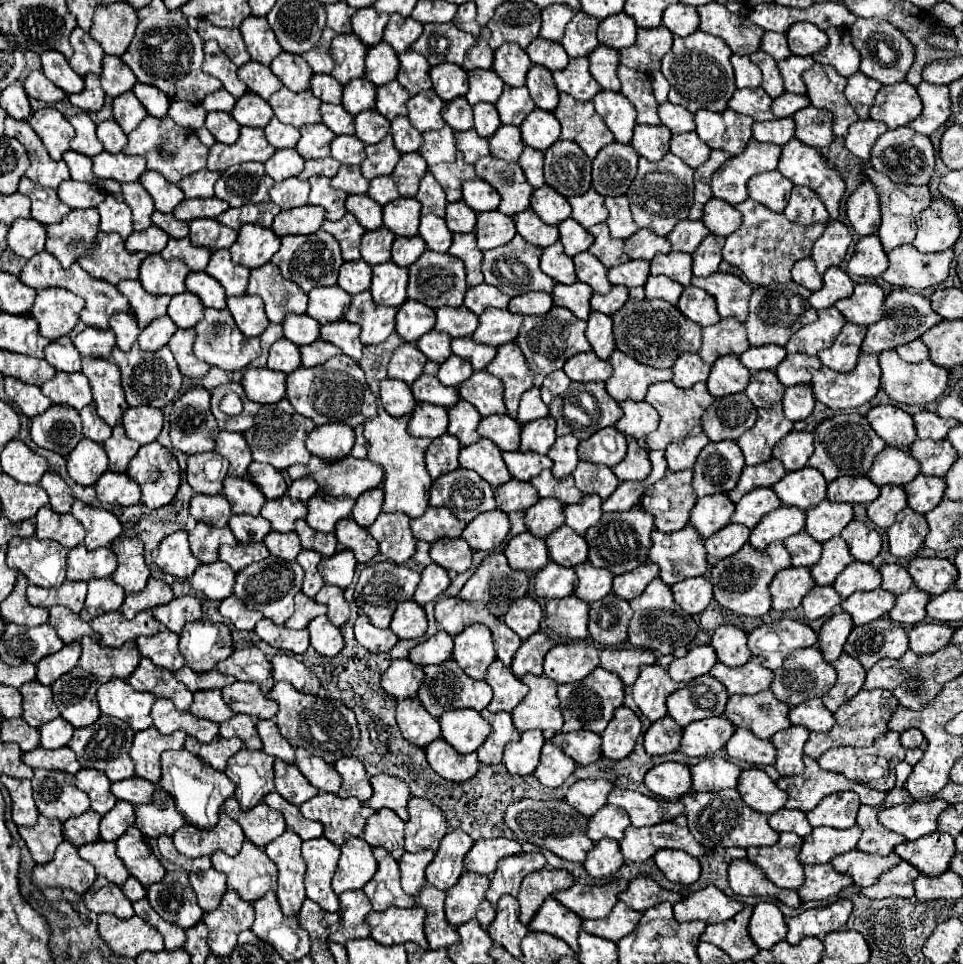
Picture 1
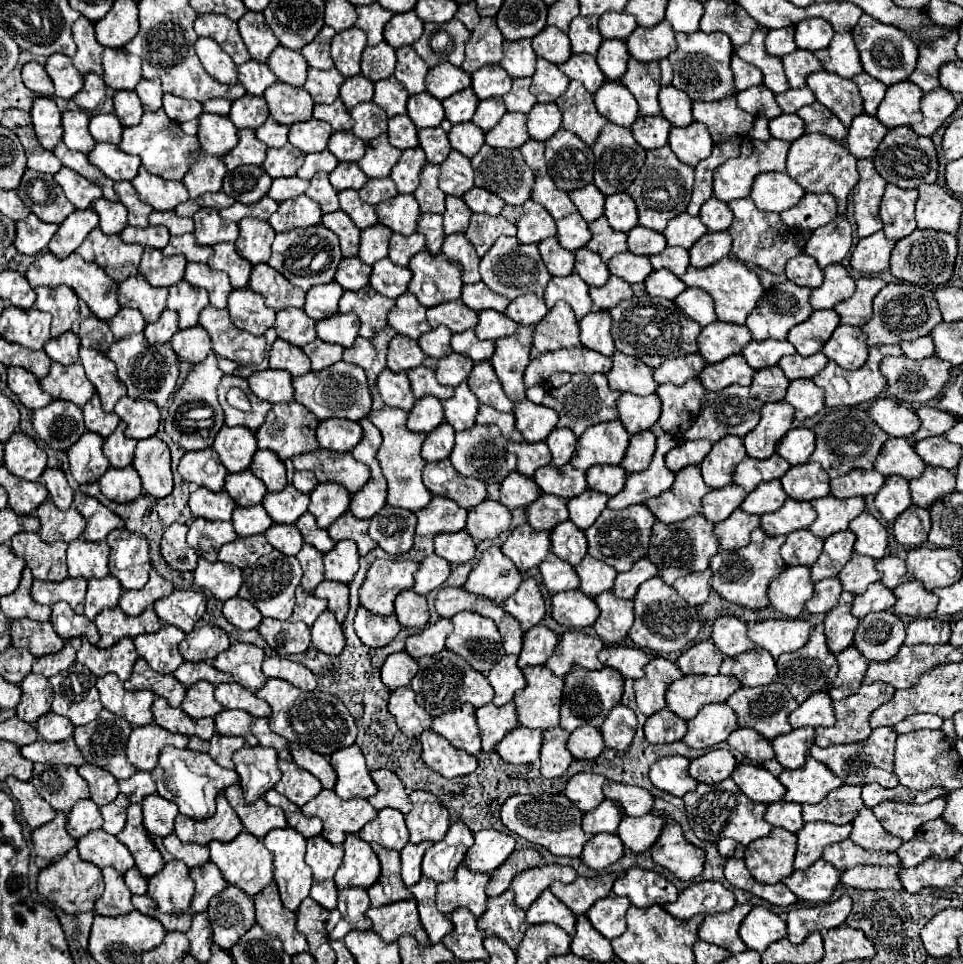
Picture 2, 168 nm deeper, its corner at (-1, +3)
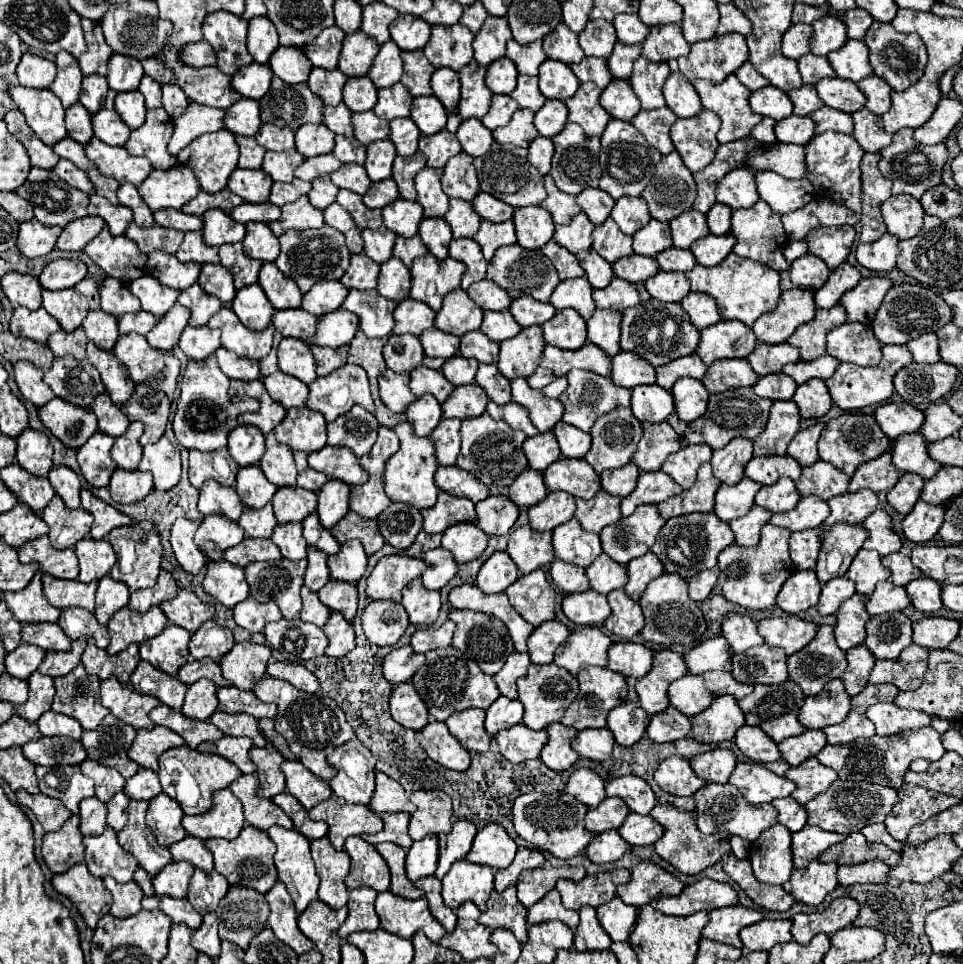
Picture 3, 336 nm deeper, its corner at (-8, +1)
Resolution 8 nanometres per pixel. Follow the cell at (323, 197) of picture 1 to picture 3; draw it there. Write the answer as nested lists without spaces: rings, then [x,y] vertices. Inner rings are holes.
[[[324,174],[312,182],[312,190],[310,190],[308,198],[310,198],[312,206],[326,210],[326,206],[336,202],[336,194],[338,194],[338,186],[334,186],[334,182],[330,182],[330,174]]]

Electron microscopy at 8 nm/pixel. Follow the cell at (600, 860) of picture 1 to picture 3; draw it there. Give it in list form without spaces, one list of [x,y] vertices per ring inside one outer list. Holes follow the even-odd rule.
[[[606,830],[594,836],[594,840],[586,848],[586,856],[594,864],[608,864],[608,862],[620,860],[626,850],[628,850],[628,844],[620,838],[620,834],[616,830]]]

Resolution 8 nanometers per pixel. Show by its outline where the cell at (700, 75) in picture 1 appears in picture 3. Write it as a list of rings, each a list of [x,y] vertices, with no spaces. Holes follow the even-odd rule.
[[[740,34],[714,36],[690,46],[688,56],[678,58],[680,72],[692,84],[694,80],[708,80],[712,84],[722,82],[728,74],[734,74],[748,60],[746,38]]]

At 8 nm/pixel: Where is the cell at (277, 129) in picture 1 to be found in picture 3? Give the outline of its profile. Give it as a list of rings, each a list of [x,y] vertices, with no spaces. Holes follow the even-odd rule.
[[[262,124],[260,132],[256,134],[256,140],[266,150],[284,152],[294,148],[294,130],[290,128],[278,128],[274,124]]]

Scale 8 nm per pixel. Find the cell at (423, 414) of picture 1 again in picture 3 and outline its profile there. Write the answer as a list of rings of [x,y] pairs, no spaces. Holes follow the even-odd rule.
[[[426,394],[408,406],[406,416],[408,416],[410,424],[414,426],[416,436],[430,436],[432,430],[442,420],[442,408],[434,396]]]

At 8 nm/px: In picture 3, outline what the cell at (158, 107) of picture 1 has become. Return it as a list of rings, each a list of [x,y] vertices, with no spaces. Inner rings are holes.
[[[144,76],[138,90],[144,94],[148,110],[162,106],[162,90],[160,90],[160,84],[156,80],[152,80],[150,76]]]

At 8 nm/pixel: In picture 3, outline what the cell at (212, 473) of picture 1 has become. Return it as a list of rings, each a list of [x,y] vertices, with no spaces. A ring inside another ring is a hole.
[[[226,448],[212,452],[189,450],[188,476],[192,486],[202,488],[206,480],[216,480],[224,486],[232,486],[238,466],[229,458]]]

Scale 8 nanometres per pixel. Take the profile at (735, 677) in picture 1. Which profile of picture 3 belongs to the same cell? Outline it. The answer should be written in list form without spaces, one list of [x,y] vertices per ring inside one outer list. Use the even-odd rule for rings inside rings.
[[[768,644],[732,656],[732,676],[742,684],[780,684],[788,678],[786,654]]]

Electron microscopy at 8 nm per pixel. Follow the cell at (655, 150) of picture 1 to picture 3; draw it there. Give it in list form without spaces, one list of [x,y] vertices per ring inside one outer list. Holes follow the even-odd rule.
[[[666,106],[658,110],[640,110],[634,116],[632,124],[650,144],[654,144],[656,150],[660,150],[660,154],[670,154],[674,150],[674,144],[670,140],[670,128],[676,118],[678,116],[674,116],[672,110]]]

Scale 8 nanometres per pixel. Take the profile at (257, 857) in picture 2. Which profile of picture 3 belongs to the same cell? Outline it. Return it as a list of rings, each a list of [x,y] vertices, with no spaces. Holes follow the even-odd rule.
[[[244,826],[244,830],[240,832],[240,836],[236,840],[222,840],[222,838],[210,838],[206,840],[208,850],[214,854],[214,868],[234,886],[248,886],[260,894],[266,894],[276,882],[278,882],[278,874],[276,874],[276,866],[274,866],[274,852],[276,846],[274,842],[268,838],[266,832],[258,830],[258,828],[250,828]]]

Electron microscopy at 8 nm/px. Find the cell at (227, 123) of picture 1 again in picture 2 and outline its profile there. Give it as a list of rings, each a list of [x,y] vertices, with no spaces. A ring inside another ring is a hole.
[[[203,114],[199,118],[199,150],[201,152],[197,158],[191,160],[191,166],[183,178],[183,184],[187,186],[191,198],[199,198],[207,192],[219,192],[221,190],[221,182],[223,176],[227,172],[225,164],[223,164],[223,156],[227,156],[231,152],[231,148],[237,146],[237,128],[231,124],[231,120],[227,116],[215,116],[215,114]]]

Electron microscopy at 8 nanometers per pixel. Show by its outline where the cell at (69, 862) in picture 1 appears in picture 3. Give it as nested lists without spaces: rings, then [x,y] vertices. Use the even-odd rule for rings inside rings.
[[[84,862],[72,866],[68,872],[56,874],[52,886],[78,908],[90,928],[96,928],[100,916],[110,910],[110,892],[104,888],[102,878],[90,874]]]

